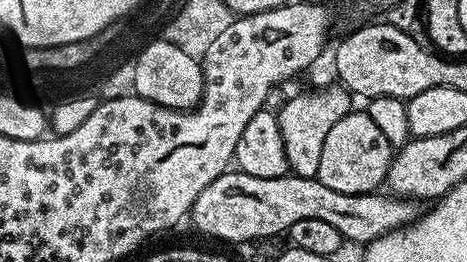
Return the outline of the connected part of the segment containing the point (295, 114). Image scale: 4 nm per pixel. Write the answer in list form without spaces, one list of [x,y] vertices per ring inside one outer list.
[[[319,87],[316,91],[303,91],[295,95],[283,108],[278,108],[281,141],[285,141],[285,157],[292,175],[313,178],[318,176],[321,165],[321,148],[325,137],[341,117],[350,115],[353,110],[353,96],[346,87]]]

